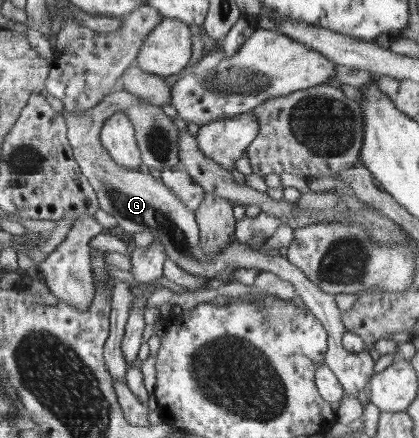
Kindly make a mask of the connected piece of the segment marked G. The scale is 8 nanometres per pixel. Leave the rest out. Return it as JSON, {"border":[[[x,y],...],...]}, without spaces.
{"border":[[[120,91],[118,94],[109,94],[98,107],[90,109],[90,111],[82,111],[82,113],[63,111],[69,126],[68,138],[75,159],[81,166],[83,174],[89,178],[94,190],[96,190],[101,208],[115,217],[118,226],[122,227],[126,233],[136,234],[149,230],[156,238],[160,237],[163,240],[164,248],[166,248],[167,260],[173,260],[178,266],[194,276],[207,276],[207,278],[213,279],[216,274],[220,274],[226,268],[257,268],[261,271],[276,273],[284,280],[289,280],[297,287],[297,294],[302,298],[308,310],[322,321],[322,325],[329,333],[329,352],[324,364],[336,374],[346,396],[358,396],[358,392],[362,392],[371,382],[375,361],[367,350],[359,353],[350,353],[345,350],[343,337],[348,331],[343,324],[343,312],[340,312],[340,308],[336,304],[335,295],[324,292],[321,286],[310,280],[301,268],[292,264],[287,256],[269,256],[262,250],[254,250],[238,240],[217,255],[207,255],[207,252],[201,247],[201,228],[195,211],[190,210],[177,194],[174,194],[161,180],[158,181],[154,176],[151,176],[146,169],[132,171],[113,159],[110,151],[101,141],[101,132],[106,120],[114,113],[122,111],[128,103],[127,100],[128,97],[125,93]]]}

